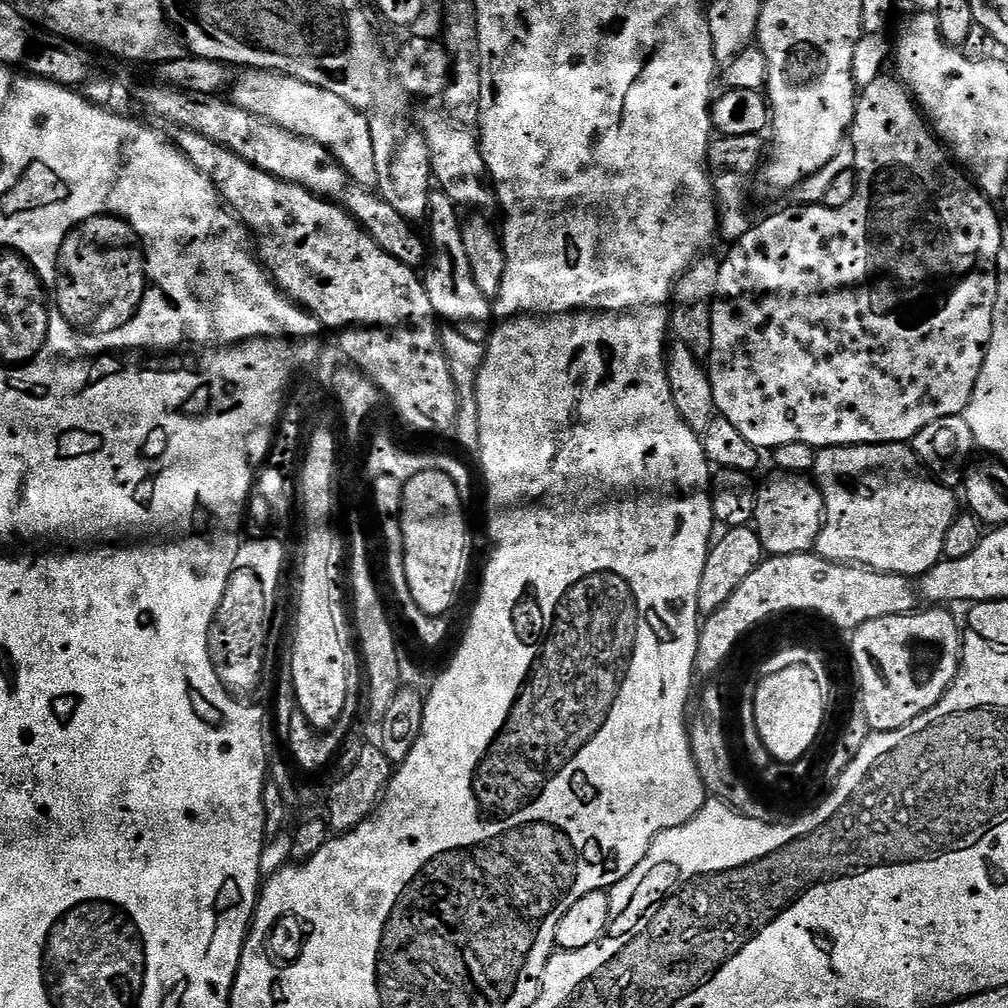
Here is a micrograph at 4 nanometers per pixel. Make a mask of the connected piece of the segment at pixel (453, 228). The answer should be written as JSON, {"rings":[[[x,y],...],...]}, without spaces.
{"rings":[[[439,190],[433,191],[428,203],[426,225],[432,231],[430,236],[430,259],[422,279],[426,286],[426,294],[430,294],[430,306],[434,306],[437,317],[445,325],[454,327],[462,338],[470,338],[470,342],[484,344],[492,335],[494,327],[494,304],[474,282],[474,274],[470,274],[470,262],[466,258],[466,250],[462,247],[460,226],[461,217],[458,215],[458,205],[447,194]]]}

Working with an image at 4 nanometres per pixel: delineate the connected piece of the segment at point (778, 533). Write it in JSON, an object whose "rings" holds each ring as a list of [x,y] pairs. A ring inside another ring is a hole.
{"rings":[[[780,474],[769,484],[760,484],[756,493],[754,527],[769,557],[811,553],[824,524],[824,499],[807,475]]]}

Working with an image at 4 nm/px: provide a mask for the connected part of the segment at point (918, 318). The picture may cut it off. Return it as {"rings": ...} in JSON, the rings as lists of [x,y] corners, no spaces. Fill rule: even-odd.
{"rings":[[[882,74],[870,82],[856,101],[856,121],[850,129],[856,173],[854,198],[850,198],[846,206],[837,208],[826,208],[819,203],[776,212],[761,224],[760,221],[753,223],[750,231],[729,247],[732,249],[728,257],[720,260],[718,290],[712,304],[712,353],[707,358],[706,371],[714,390],[717,413],[727,418],[738,434],[758,449],[790,446],[790,442],[802,442],[817,450],[853,448],[856,444],[907,445],[922,426],[930,426],[930,422],[938,422],[938,418],[961,415],[970,402],[974,382],[978,382],[992,333],[994,306],[999,297],[996,295],[1000,292],[996,267],[1000,264],[1004,232],[992,209],[993,201],[957,167],[908,89],[899,79],[889,76]]]}

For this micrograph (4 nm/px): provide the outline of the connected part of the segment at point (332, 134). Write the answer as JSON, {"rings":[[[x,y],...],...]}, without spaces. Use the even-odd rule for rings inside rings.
{"rings":[[[256,70],[249,76],[252,76],[249,80],[231,85],[231,103],[250,114],[282,126],[282,130],[290,130],[302,138],[318,142],[344,167],[346,174],[354,178],[354,182],[364,188],[375,189],[378,169],[374,166],[374,141],[370,138],[370,120],[365,113],[350,106],[350,102],[343,98],[338,98],[338,94],[330,94],[330,90],[310,86],[293,76],[283,76],[281,72]]]}

